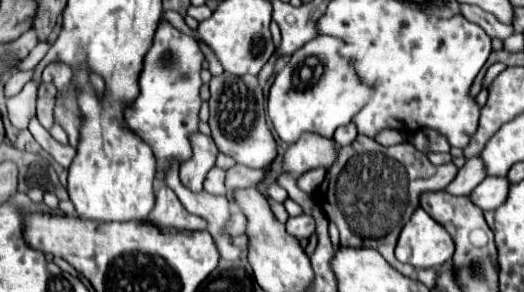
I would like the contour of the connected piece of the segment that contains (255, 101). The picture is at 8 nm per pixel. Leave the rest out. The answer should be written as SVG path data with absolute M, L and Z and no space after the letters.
M223 72L221 76L211 78L209 88L211 88L209 126L211 138L215 140L217 148L223 154L231 156L237 164L249 168L267 168L277 156L277 144L265 120L265 96L257 76L251 74L233 76L229 72Z

